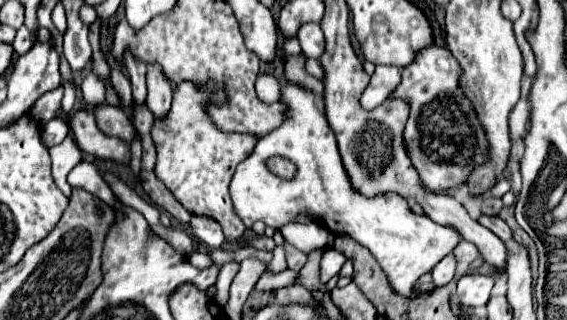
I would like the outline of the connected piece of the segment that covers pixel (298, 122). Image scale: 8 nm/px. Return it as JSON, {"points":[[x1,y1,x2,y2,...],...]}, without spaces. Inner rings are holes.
{"points":[[280,79,280,83,280,101,286,105,286,119,280,127,260,137,252,155,238,165,230,183,234,211,240,215,246,227,252,227,256,221,264,221,268,227,280,229,296,221,298,215,308,215,322,221,322,225,326,225,332,233,348,235,364,245,388,275,388,281,396,293,414,297,418,277,428,273,458,245,458,231,450,225,438,225,426,215,412,213,408,203,396,193,368,199,352,191,350,179,340,161,336,137,328,127,316,95,292,81],[272,155,292,157,298,167,292,181,280,179,266,169,266,159]]}

